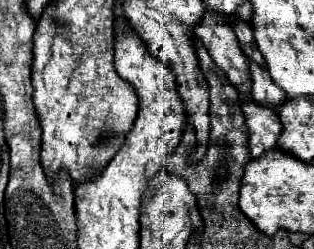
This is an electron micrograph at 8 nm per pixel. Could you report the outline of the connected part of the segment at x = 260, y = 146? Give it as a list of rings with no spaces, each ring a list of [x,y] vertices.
[[[244,94],[242,112],[246,116],[246,126],[250,134],[248,142],[250,142],[252,156],[260,158],[266,152],[274,150],[276,136],[280,134],[280,120],[276,120],[276,110],[264,108],[256,104],[250,94]]]

